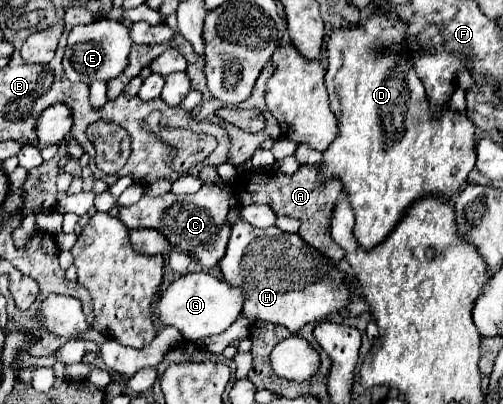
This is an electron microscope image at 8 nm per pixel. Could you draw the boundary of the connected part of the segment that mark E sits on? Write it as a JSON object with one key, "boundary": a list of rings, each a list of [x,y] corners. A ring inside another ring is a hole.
{"boundary":[[[99,19],[87,25],[75,25],[69,31],[65,57],[63,57],[63,69],[69,81],[81,81],[91,85],[93,81],[109,81],[115,79],[123,67],[127,65],[127,55],[131,49],[131,37],[129,29],[113,19]]]}

